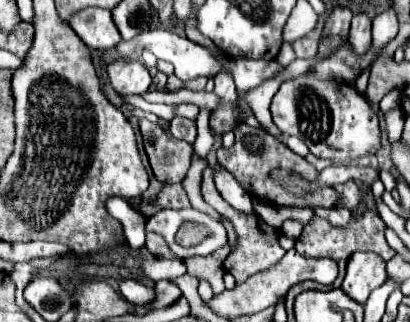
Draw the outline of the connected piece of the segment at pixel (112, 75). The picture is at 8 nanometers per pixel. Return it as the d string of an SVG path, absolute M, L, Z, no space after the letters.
M117 58L107 66L109 82L117 94L143 94L151 86L149 70L141 60Z

